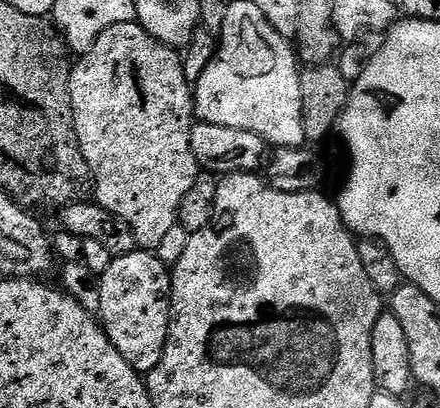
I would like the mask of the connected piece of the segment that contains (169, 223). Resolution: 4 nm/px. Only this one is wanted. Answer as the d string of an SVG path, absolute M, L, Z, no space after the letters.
M137 20L125 21L108 27L70 70L74 130L90 168L93 200L132 227L135 246L142 251L156 251L164 235L178 224L180 203L200 175L190 138L190 129L196 123L192 83L184 75L182 57L174 53L171 46L148 35Z

